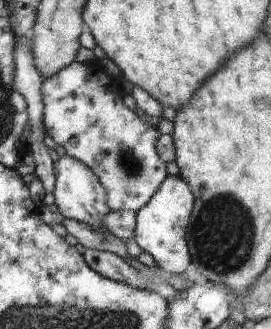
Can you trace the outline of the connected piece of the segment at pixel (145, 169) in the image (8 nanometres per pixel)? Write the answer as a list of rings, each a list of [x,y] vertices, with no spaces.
[[[73,62],[58,74],[43,80],[41,90],[46,133],[66,150],[68,156],[79,159],[95,171],[107,190],[107,202],[111,211],[126,210],[137,213],[169,175],[166,163],[158,151],[158,140],[161,135],[159,131],[154,130],[144,120],[144,116],[131,111],[123,102],[122,96],[114,92],[114,88],[108,84],[107,77],[89,63]]]

